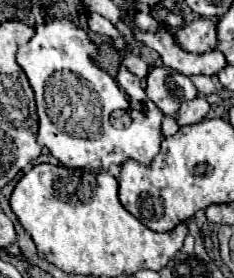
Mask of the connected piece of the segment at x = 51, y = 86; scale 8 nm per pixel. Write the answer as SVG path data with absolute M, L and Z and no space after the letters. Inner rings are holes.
M69 20L39 24L35 36L17 50L17 64L27 74L35 92L39 116L37 142L47 146L67 168L105 172L111 164L121 166L127 158L149 164L159 154L163 142L163 114L149 100L141 102L141 108L131 108L129 96L95 64L97 52L99 48L89 34ZM117 110L129 116L127 124L111 124L111 114Z

